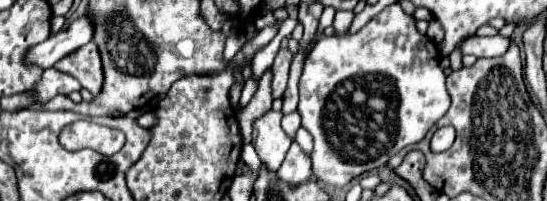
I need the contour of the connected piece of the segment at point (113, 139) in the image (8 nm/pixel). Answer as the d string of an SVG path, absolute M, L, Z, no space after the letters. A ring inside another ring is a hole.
M87 120L65 126L59 140L67 150L91 148L101 154L115 154L125 144L125 136L121 130L111 130Z

